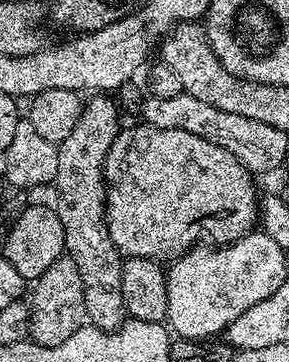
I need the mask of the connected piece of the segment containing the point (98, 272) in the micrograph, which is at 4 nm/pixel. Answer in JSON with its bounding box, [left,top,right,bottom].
[53,94,128,332]

